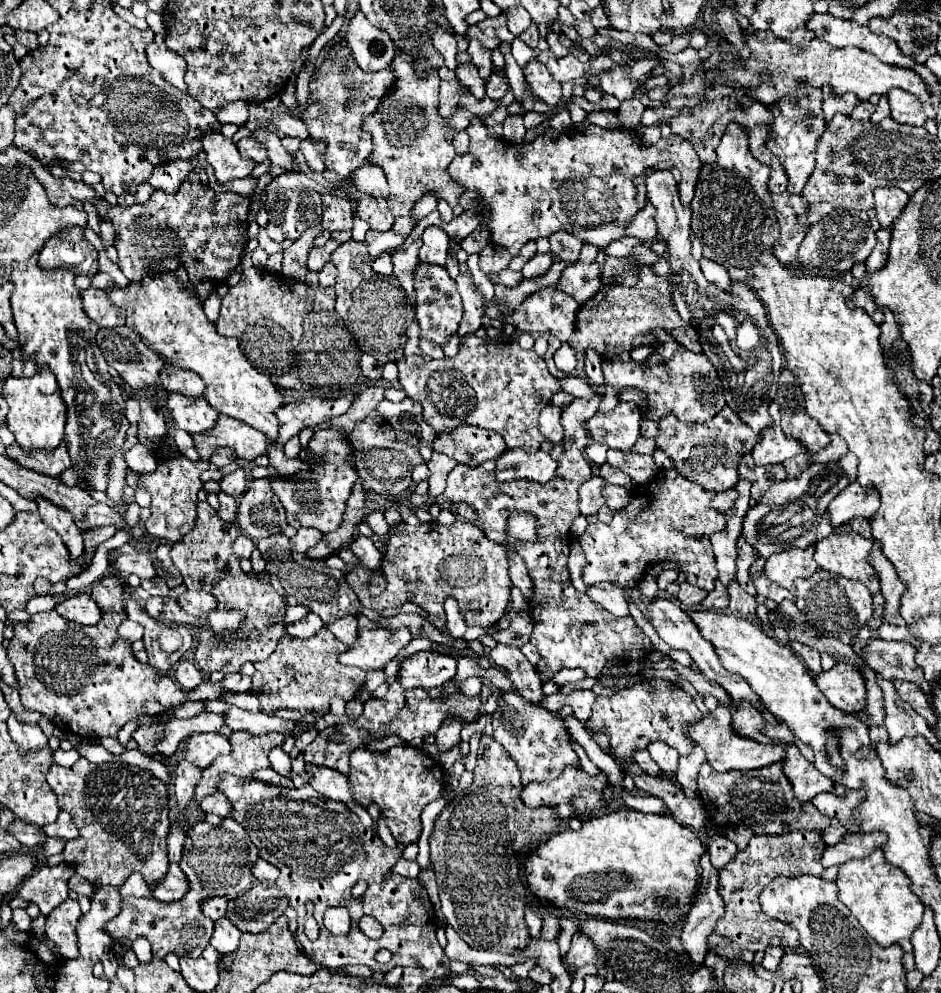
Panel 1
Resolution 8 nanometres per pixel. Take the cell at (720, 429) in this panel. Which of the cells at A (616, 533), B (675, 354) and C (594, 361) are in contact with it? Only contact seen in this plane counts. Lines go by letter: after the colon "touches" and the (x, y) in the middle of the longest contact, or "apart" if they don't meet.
A: touches (694, 481)
B: touches (689, 421)
C: apart

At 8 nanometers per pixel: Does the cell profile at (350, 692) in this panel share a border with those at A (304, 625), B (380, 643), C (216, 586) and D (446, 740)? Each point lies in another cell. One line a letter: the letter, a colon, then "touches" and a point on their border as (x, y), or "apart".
A: touches (307, 637)
B: touches (349, 665)
C: touches (272, 650)
D: apart

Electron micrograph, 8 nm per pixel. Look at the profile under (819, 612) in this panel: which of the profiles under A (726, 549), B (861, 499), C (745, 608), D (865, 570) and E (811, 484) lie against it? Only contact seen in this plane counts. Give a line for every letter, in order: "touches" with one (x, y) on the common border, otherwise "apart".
A: apart
B: apart
C: apart
D: touches (849, 578)
E: apart

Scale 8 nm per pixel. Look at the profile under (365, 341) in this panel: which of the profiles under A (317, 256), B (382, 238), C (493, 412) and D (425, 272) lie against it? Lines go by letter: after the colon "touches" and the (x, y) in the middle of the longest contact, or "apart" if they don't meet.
A: touches (332, 252)
B: touches (367, 249)
C: touches (405, 339)
D: touches (414, 310)

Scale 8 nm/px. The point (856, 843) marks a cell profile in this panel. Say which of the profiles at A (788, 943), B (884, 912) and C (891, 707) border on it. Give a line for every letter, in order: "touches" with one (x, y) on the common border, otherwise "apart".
A: touches (822, 856)
B: touches (861, 857)
C: apart

